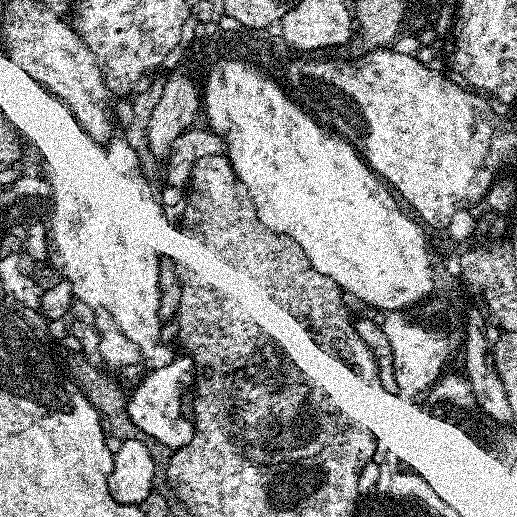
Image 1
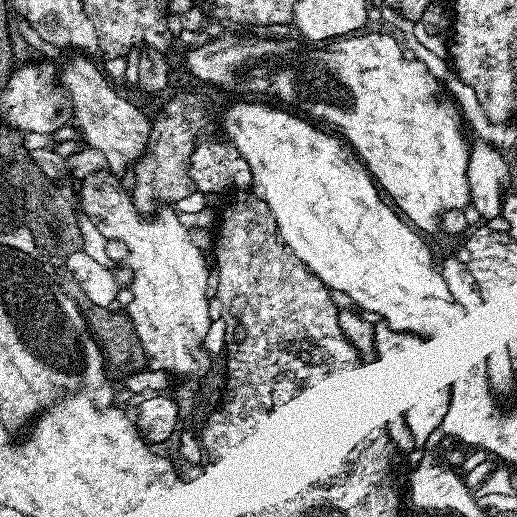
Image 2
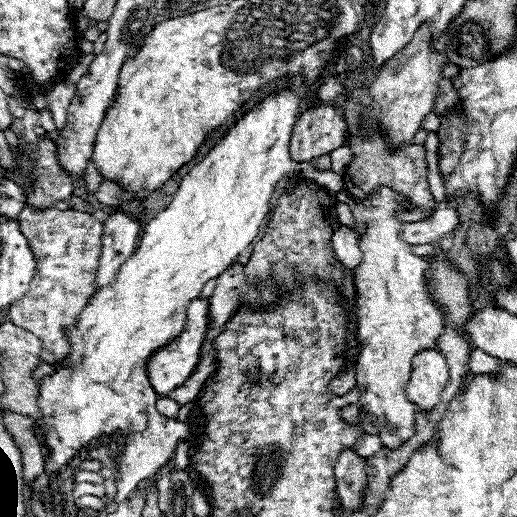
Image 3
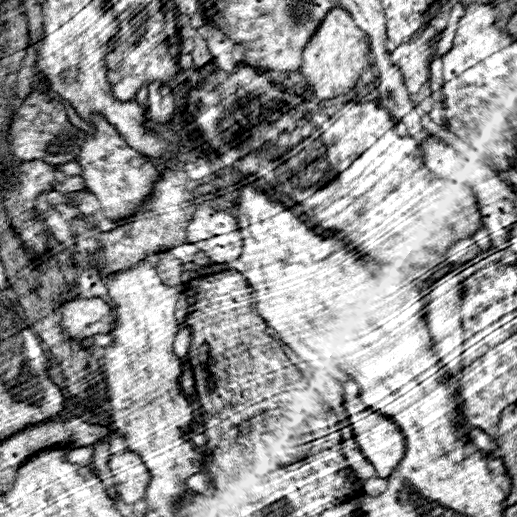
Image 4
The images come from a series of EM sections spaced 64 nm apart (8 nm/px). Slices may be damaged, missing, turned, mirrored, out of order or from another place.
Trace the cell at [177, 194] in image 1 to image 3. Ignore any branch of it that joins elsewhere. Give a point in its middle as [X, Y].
[340, 157]

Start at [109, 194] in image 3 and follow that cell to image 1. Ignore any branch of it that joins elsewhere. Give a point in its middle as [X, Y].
[463, 227]

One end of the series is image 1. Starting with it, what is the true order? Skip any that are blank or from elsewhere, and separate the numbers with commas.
1, 2, 4, 3

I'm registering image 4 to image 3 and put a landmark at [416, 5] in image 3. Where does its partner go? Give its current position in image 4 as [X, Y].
[122, 111]

